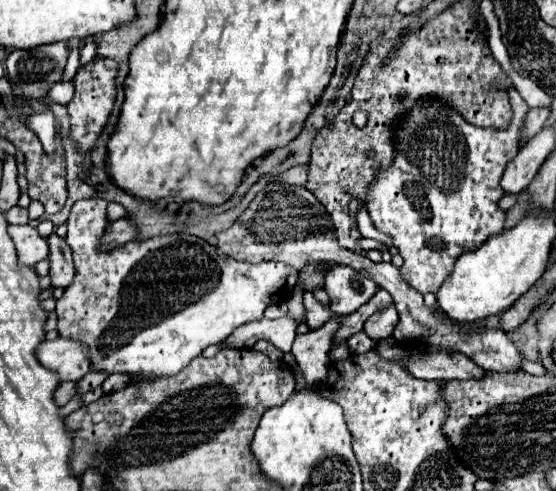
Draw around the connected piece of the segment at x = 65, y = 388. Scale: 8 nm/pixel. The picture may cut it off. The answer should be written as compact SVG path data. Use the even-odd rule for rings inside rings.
M64 381L64 383L60 383L58 389L56 389L56 393L54 393L54 401L56 401L58 405L66 405L66 403L74 397L76 387L78 387L78 385L76 385L74 381Z

